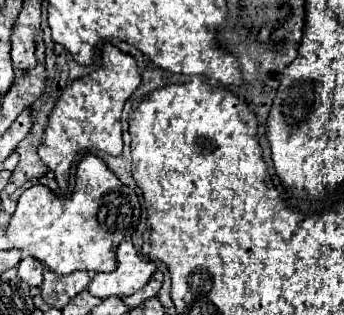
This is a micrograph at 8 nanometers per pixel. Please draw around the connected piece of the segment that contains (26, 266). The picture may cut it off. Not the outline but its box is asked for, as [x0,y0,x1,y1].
[18,256,44,286]

